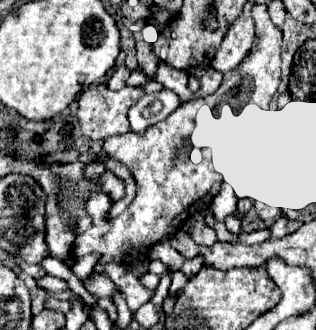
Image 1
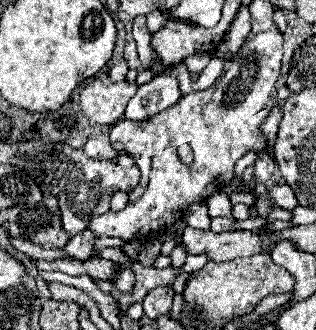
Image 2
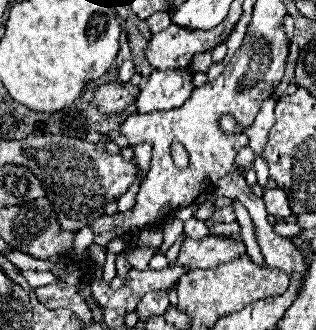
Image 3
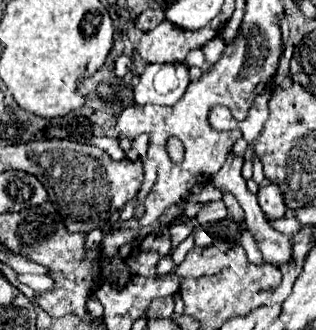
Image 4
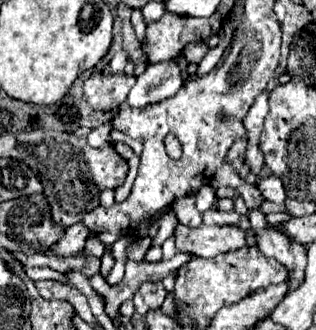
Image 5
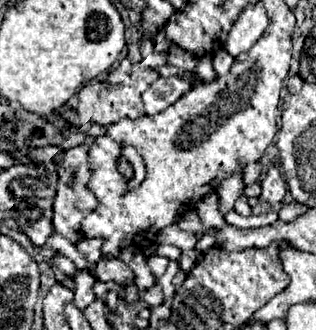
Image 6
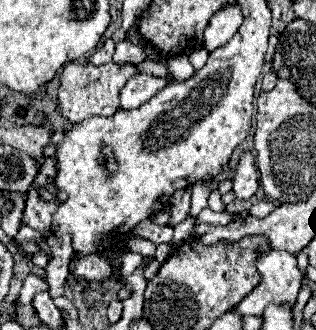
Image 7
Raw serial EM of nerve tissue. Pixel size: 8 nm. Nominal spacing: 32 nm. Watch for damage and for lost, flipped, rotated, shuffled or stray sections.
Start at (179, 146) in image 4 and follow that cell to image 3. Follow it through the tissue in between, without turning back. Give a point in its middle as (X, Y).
(180, 156)

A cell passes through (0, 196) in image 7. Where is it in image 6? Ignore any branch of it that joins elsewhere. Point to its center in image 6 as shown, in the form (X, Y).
(34, 217)

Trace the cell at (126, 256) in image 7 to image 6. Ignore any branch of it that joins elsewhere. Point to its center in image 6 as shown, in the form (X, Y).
(160, 265)

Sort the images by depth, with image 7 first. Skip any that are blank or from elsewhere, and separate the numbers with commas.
7, 6, 1, 2, 5, 3, 4

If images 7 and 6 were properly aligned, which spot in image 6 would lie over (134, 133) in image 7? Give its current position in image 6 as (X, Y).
(160, 138)

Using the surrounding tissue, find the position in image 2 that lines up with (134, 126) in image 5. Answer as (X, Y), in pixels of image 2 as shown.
(133, 137)

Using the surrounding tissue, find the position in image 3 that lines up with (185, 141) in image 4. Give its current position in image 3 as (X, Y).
(190, 146)

